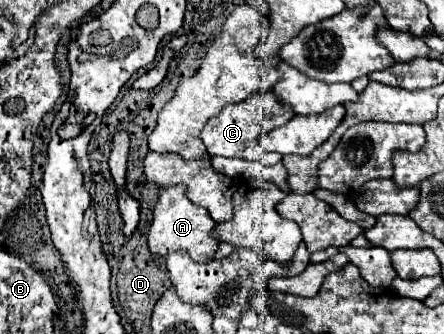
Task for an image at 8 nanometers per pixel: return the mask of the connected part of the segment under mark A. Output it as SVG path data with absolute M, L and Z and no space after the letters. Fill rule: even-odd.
M186 185L166 187L158 197L158 203L154 205L152 215L154 215L154 221L148 229L148 247L154 255L168 255L172 251L184 249L198 263L208 263L214 259L214 253L220 245L220 241L214 237L216 223L206 213L206 209L194 205L186 197Z

